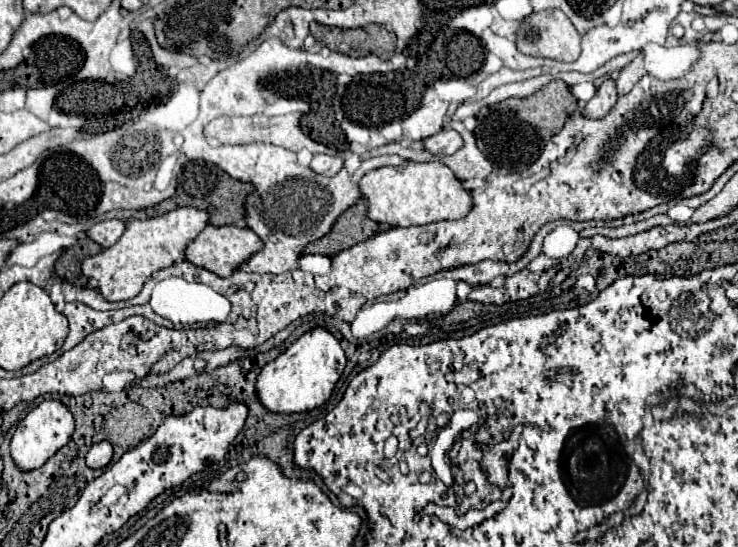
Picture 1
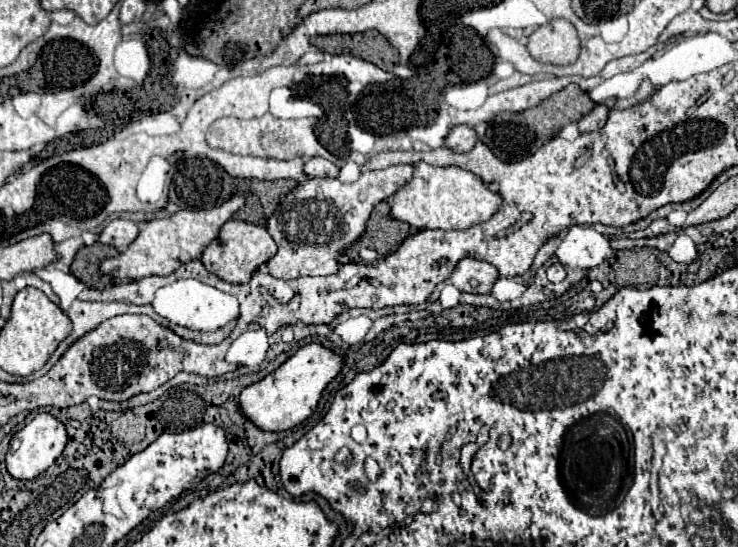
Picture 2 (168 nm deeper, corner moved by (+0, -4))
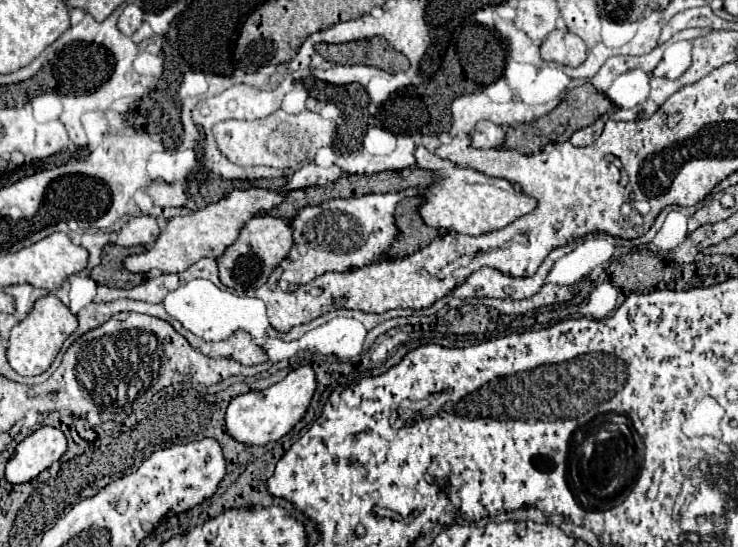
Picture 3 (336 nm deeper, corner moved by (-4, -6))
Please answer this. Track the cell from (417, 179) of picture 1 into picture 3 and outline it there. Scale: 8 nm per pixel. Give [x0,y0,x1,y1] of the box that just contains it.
[416,146,536,236]

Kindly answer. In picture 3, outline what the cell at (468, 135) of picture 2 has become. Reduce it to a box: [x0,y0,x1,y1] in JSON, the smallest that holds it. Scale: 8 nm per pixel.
[470,120,504,148]

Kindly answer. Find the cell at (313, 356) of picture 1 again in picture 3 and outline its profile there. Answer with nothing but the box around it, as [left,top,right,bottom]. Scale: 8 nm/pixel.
[226,366,318,446]

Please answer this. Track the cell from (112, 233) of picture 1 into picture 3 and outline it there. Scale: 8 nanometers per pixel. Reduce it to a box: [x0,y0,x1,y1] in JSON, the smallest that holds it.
[116,216,160,246]

